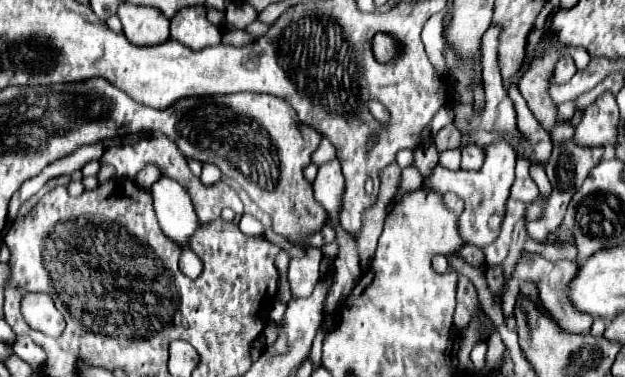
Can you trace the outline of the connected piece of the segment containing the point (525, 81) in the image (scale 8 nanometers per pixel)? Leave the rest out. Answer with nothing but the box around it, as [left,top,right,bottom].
[518,47,582,131]

